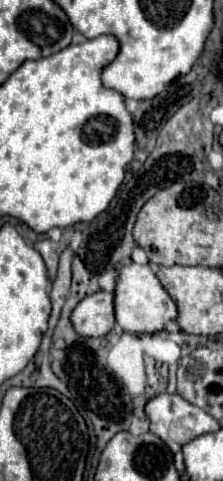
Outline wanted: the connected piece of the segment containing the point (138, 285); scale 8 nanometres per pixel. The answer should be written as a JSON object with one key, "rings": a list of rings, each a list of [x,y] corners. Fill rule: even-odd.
{"rings":[[[126,264],[120,268],[120,280],[114,292],[114,306],[116,306],[116,324],[128,334],[156,334],[166,328],[168,322],[178,318],[178,306],[168,296],[168,292],[158,282],[150,264]]]}

